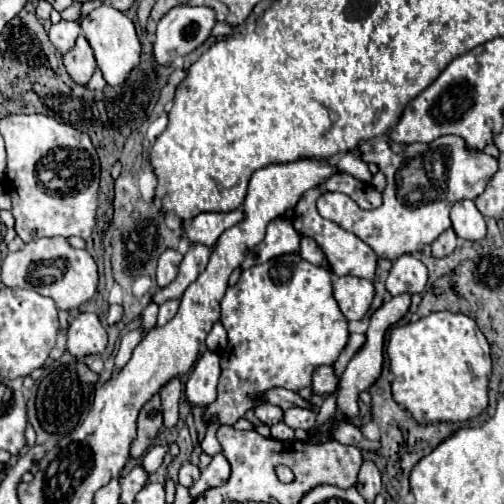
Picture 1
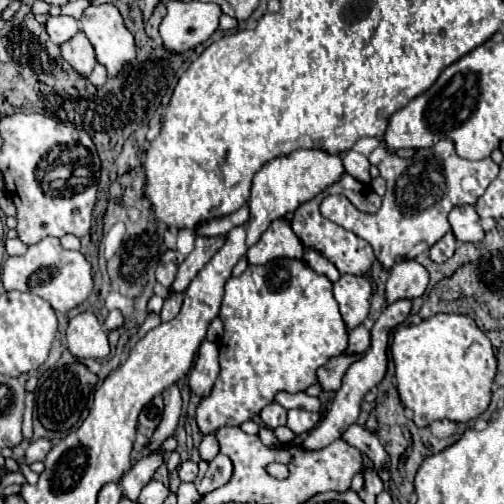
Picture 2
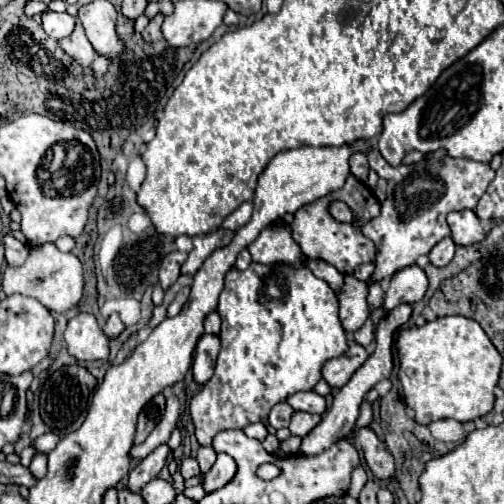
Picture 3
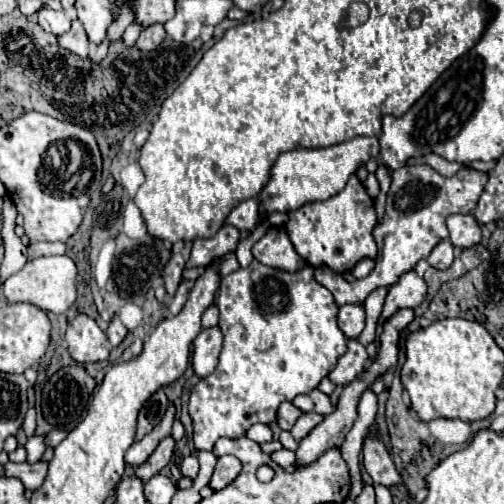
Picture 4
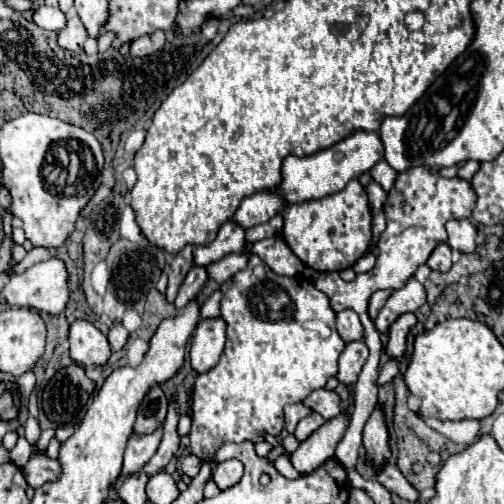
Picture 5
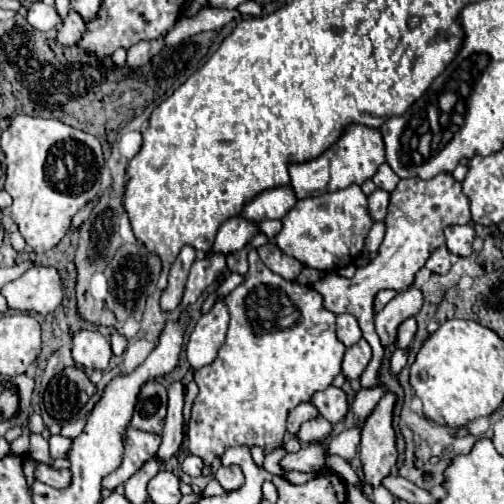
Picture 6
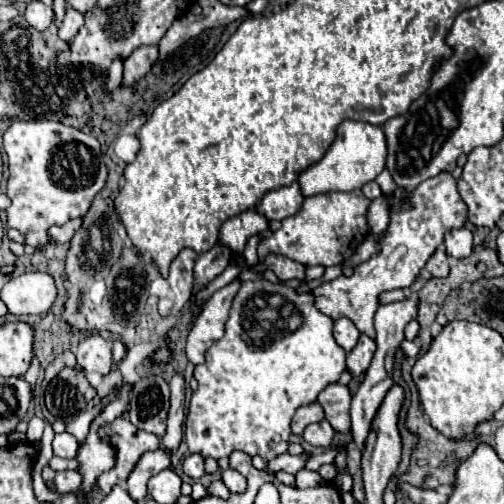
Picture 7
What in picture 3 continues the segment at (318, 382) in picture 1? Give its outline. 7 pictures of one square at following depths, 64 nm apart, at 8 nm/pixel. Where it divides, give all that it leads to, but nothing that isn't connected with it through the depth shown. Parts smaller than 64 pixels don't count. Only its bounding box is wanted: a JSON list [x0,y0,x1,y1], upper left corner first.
[322,336,368,388]

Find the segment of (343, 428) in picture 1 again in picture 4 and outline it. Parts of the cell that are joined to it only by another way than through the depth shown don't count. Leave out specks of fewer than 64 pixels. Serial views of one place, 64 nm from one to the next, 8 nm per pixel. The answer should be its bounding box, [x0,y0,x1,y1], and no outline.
[364,436,404,488]

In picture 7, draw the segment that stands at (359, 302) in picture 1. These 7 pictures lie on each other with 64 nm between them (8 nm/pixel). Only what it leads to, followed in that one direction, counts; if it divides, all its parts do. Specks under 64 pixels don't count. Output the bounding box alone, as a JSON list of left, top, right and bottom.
[334,318,360,352]

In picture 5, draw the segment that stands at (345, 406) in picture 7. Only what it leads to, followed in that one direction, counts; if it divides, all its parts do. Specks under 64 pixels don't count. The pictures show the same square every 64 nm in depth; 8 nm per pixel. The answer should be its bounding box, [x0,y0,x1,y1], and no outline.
[304,390,342,420]

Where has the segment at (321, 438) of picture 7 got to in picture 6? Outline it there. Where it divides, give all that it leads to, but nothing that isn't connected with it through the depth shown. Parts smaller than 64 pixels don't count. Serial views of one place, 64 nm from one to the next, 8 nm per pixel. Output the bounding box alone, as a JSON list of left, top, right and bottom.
[296,416,332,444]

